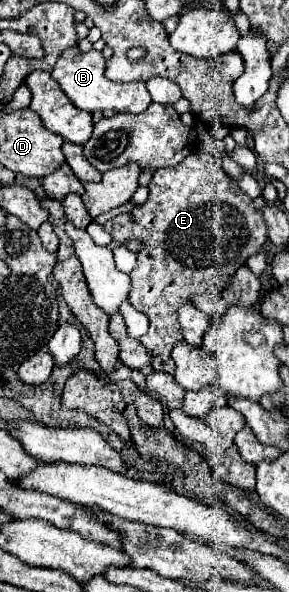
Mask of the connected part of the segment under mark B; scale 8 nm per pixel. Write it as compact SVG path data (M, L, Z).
M70 47L62 53L62 57L58 59L52 77L60 83L60 87L64 89L64 93L70 97L70 101L88 113L94 111L116 111L116 113L142 113L150 103L150 93L146 89L146 81L136 81L132 85L122 85L122 83L114 83L110 79L104 77L104 67L106 67L106 59L102 57L102 51L88 51L84 55L80 55L78 47Z

